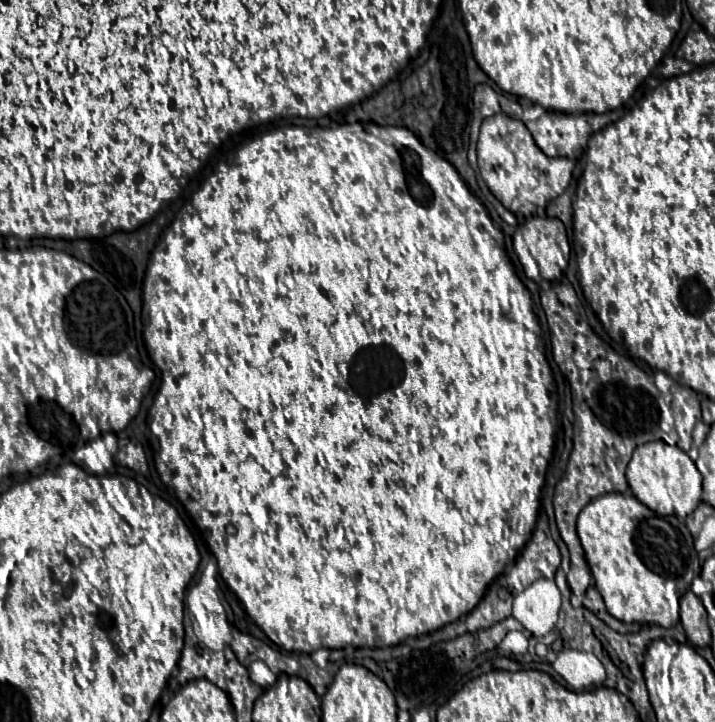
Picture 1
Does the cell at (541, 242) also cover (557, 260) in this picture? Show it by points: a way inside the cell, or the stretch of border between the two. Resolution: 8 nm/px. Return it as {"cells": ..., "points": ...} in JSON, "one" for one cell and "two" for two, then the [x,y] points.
{"cells":"one","points":[[548,251]]}

